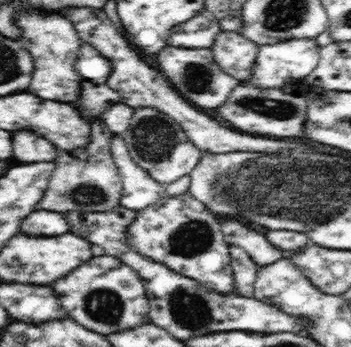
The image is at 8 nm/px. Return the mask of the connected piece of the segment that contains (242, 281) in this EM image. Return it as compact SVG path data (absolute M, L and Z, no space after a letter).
M230 245L228 249L234 276L235 294L242 297L254 297L254 283L259 265L241 247Z

